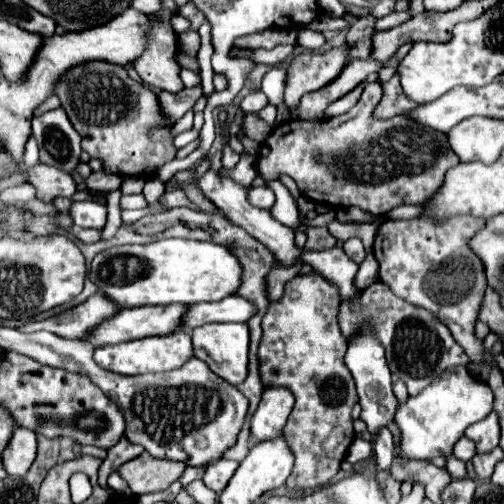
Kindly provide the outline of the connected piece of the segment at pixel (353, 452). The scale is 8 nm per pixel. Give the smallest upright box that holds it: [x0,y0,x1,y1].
[347,437,373,463]

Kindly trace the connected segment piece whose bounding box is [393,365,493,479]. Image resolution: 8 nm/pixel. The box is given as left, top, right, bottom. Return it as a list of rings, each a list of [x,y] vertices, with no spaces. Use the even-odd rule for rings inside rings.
[[[451,367],[425,387],[417,397],[409,397],[395,411],[393,423],[399,427],[401,439],[395,447],[395,455],[401,463],[407,461],[431,461],[435,457],[445,457],[445,469],[451,477],[465,477],[467,469],[461,459],[453,455],[455,443],[463,437],[465,429],[493,411],[493,393],[483,381],[473,379],[465,367]]]

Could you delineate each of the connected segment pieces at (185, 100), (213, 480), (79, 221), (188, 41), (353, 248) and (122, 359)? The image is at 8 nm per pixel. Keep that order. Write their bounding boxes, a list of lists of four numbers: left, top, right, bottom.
[[159,83,203,121],[203,459,239,493],[69,201,107,229],[179,29,201,57],[343,239,365,265],[93,331,193,375]]

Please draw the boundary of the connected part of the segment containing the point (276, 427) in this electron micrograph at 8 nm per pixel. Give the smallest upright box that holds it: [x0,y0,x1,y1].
[251,387,293,441]

